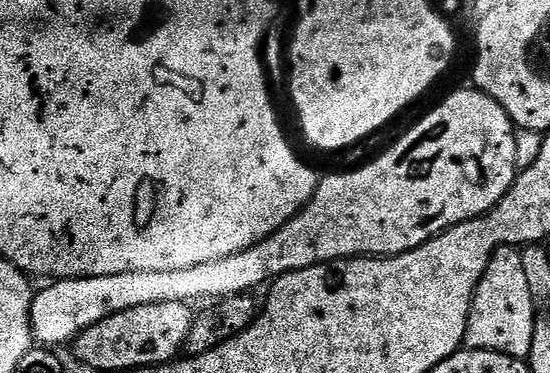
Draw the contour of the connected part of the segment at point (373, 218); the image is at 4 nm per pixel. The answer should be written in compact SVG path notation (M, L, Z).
M445 94L441 100L445 104L445 109L439 110L435 105L432 107L437 111L435 114L429 110L424 116L418 117L419 125L417 130L412 130L408 138L393 150L388 157L381 159L377 165L370 166L368 170L358 171L356 168L349 168L346 174L329 174L320 179L317 183L317 190L313 194L313 199L296 214L287 224L283 224L283 228L279 228L271 236L267 236L261 242L256 242L253 246L248 246L245 250L235 252L231 256L223 256L223 260L207 260L207 264L195 264L195 268L179 268L179 272L119 272L115 276L95 276L94 278L63 278L60 280L50 281L45 284L45 287L38 289L33 296L31 304L31 312L29 319L33 325L33 337L42 347L45 348L61 348L57 346L65 346L77 339L81 333L91 328L95 324L99 324L103 320L107 320L109 316L115 316L119 312L127 312L131 308L143 308L147 304L171 304L172 302L188 302L190 304L198 304L204 298L217 298L216 300L224 300L226 298L234 298L240 294L248 294L257 292L257 289L266 282L272 283L274 280L283 277L285 274L290 274L296 270L303 268L311 268L312 266L320 266L331 262L337 262L340 258L363 258L372 256L375 258L392 258L394 254L402 254L408 250L419 248L427 240L431 240L435 235L441 234L445 230L449 230L452 226L463 224L472 218L479 218L488 215L489 211L494 206L499 204L499 200L503 200L503 196L509 189L513 187L513 181L516 180L519 173L515 164L515 136L517 130L513 125L513 121L507 116L507 112L503 107L486 94L459 94L455 98Z

